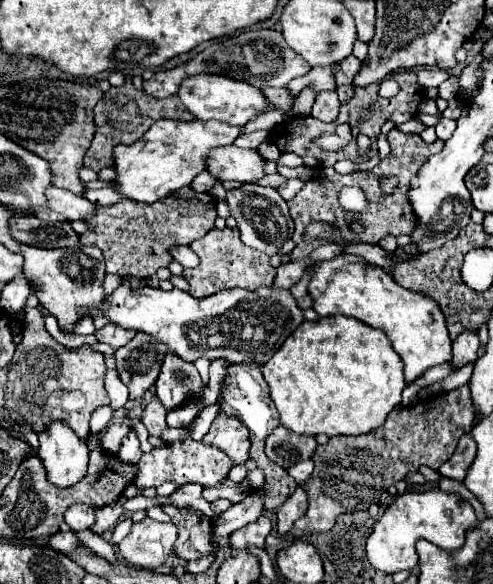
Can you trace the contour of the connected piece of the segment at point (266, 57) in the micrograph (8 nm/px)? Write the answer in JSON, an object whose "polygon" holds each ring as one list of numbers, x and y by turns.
{"polygon":[[245,30,237,36,223,38,215,44,211,44,207,50,195,56,185,66,177,66,173,70,159,70,153,74,151,80,143,82,145,94,151,94,155,98,167,98,173,96,179,90,179,82,183,78,189,78,191,74,223,74,227,78,249,82,251,86,273,86,283,88,287,82,291,82,297,76,305,76,311,70,311,66,291,50,279,30]]}

